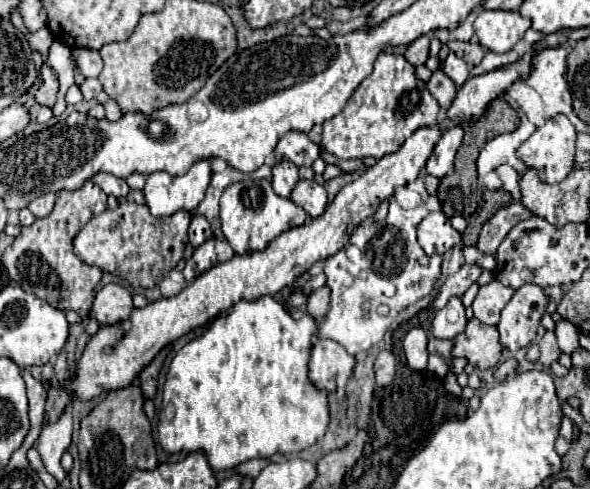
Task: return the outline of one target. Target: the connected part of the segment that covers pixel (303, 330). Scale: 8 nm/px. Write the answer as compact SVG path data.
M273 297L239 301L227 315L219 315L199 339L189 341L171 361L163 391L163 411L157 425L157 437L163 451L203 451L211 469L221 471L233 469L255 457L299 453L301 449L317 443L325 435L329 409L327 395L317 391L307 377L313 335L315 323L311 315L295 321Z

